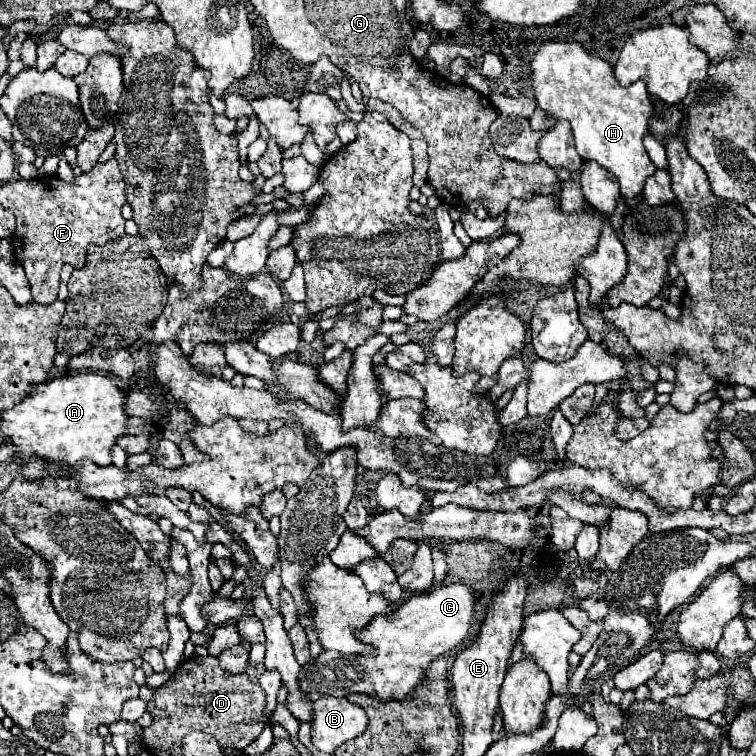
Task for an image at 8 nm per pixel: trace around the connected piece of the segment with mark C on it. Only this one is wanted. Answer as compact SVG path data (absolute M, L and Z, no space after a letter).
M466 584L438 586L432 592L412 596L390 616L378 616L364 630L356 632L360 642L372 644L376 648L374 654L322 652L316 662L310 662L300 670L300 688L304 692L320 692L332 696L364 692L378 694L382 700L402 700L412 688L416 688L416 684L424 680L424 674L432 660L454 650L468 638L476 600L478 594Z

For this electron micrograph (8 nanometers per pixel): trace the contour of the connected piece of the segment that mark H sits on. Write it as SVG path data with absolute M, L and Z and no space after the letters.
M566 40L542 42L530 66L532 66L532 88L536 92L538 106L548 116L554 116L558 120L564 118L570 122L578 154L584 160L594 160L602 168L610 170L620 182L622 196L630 202L632 208L636 208L634 198L642 192L644 180L656 170L656 166L648 158L648 152L642 146L642 138L644 134L648 134L648 118L652 116L652 102L650 102L650 94L646 92L644 82L639 80L629 86L621 86L614 78L612 66L604 58L590 54L580 42L574 42L574 40L572 42L566 42Z

